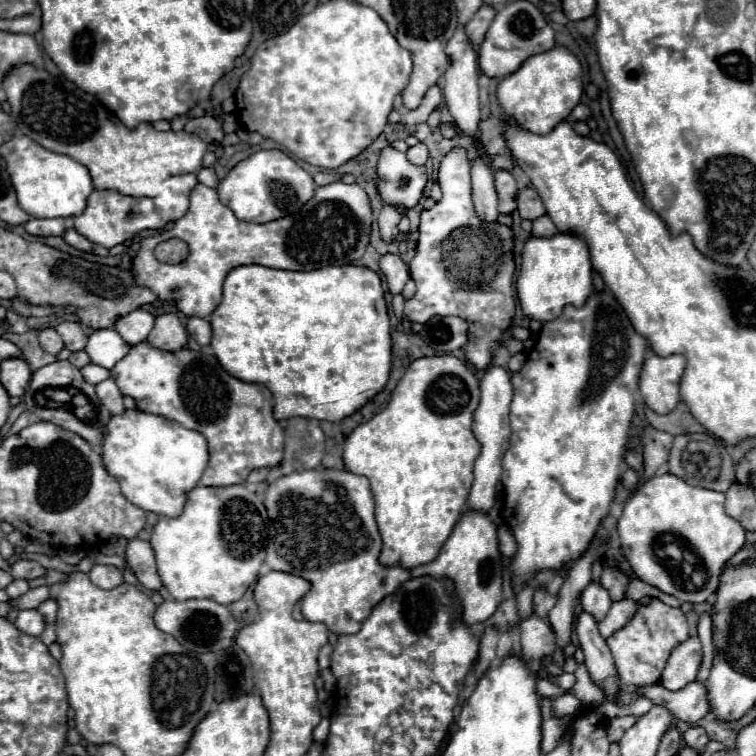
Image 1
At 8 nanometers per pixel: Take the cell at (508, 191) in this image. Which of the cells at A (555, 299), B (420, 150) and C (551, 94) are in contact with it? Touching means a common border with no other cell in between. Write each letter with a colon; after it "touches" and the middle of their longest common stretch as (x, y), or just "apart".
A: apart
B: apart
C: apart

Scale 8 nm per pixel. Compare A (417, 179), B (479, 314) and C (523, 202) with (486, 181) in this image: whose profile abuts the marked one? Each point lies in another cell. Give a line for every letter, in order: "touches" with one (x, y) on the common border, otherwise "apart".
A: apart
B: touches (472, 199)
C: apart

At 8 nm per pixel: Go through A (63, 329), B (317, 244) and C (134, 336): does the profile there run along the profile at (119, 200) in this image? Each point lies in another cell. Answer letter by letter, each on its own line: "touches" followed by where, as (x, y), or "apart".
A: apart
B: touches (188, 203)
C: apart

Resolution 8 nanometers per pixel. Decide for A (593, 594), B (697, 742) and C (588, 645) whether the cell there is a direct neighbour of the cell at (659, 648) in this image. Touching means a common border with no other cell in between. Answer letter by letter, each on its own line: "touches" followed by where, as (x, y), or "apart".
A: apart
B: apart
C: touches (613, 662)

